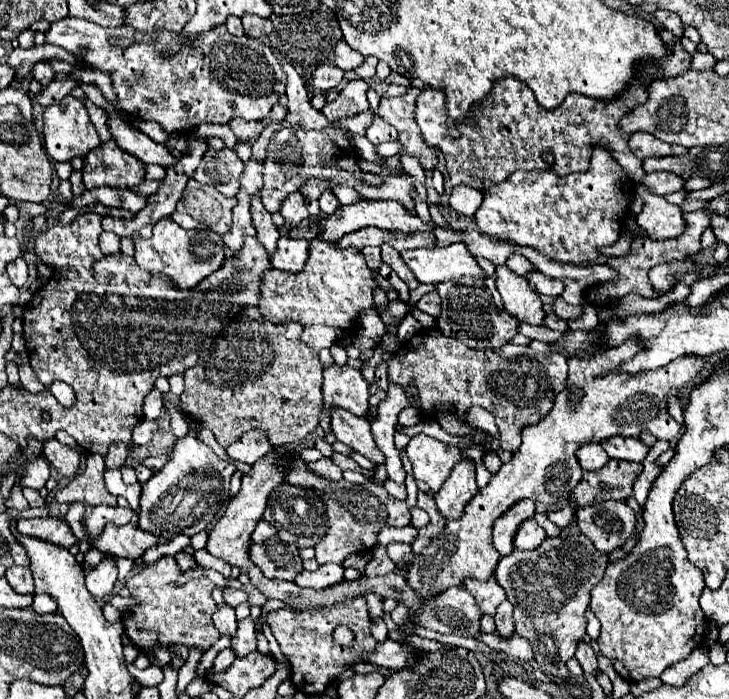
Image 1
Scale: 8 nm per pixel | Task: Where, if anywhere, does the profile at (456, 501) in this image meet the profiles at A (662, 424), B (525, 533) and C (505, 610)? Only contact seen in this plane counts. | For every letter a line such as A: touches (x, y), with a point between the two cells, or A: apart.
A: touches (459, 516)
B: apart
C: apart

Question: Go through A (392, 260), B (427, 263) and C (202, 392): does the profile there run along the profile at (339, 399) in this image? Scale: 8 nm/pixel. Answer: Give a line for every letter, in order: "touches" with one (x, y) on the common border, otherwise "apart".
A: apart
B: apart
C: touches (322, 396)

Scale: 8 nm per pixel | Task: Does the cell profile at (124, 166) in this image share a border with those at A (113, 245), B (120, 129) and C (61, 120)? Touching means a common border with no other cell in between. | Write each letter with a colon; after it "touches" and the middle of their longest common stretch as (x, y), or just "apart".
A: apart
B: touches (127, 151)
C: touches (91, 150)

